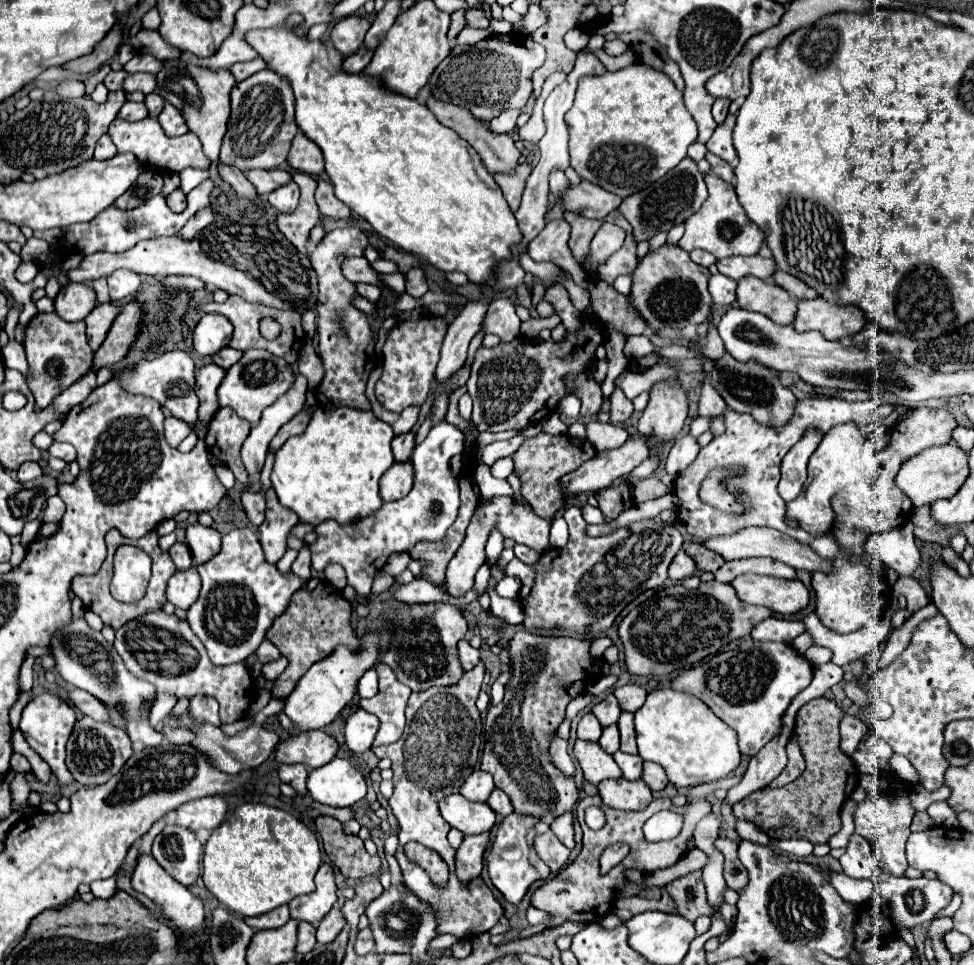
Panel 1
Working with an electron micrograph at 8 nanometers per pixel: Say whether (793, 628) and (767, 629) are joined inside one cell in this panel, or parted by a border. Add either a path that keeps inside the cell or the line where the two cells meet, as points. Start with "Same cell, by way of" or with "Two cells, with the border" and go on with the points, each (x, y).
Same cell, by way of (791, 627)

